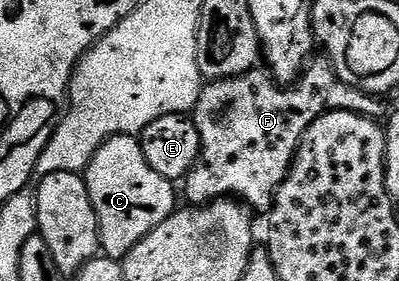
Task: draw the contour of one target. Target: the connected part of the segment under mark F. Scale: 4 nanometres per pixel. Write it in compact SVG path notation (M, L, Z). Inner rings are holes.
M328 60L310 61L297 81L292 84L279 84L276 78L261 68L254 68L243 76L224 78L218 82L206 81L201 87L199 100L191 111L193 123L199 132L201 151L197 163L183 179L184 201L186 198L189 201L186 203L193 206L205 206L219 198L232 196L254 211L268 212L273 207L273 195L283 184L289 169L293 167L293 157L297 155L301 137L312 122L319 120L319 116L329 110L346 110L365 114L368 118L380 119L381 102L380 97L367 95L338 80L337 73Z

